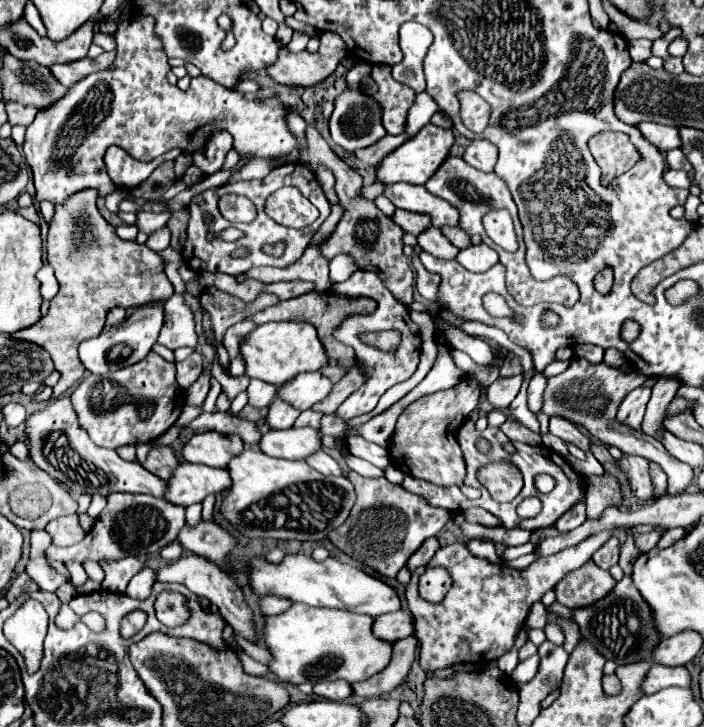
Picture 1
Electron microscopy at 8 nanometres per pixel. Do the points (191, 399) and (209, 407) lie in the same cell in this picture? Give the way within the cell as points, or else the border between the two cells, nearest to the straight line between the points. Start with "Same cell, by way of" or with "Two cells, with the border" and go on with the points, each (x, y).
Two cells, with the border (201, 409), (204, 406), (204, 401), (206, 400), (206, 397), (208, 396), (210, 390), (211, 376)

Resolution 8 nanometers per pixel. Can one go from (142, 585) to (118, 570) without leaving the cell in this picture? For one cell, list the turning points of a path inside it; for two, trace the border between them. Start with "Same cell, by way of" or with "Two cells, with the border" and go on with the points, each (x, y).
Two cells, with the border (125, 593), (128, 583), (145, 566)

